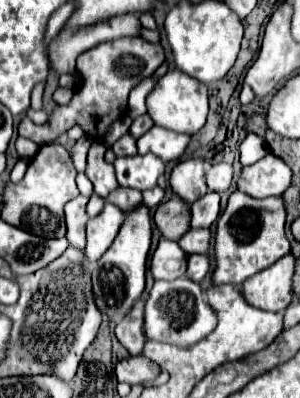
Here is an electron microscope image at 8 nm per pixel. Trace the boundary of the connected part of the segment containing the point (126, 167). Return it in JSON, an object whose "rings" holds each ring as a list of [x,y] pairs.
{"rings":[[[136,154],[114,160],[116,178],[120,186],[148,190],[156,186],[156,180],[164,174],[164,162],[154,154]]]}

